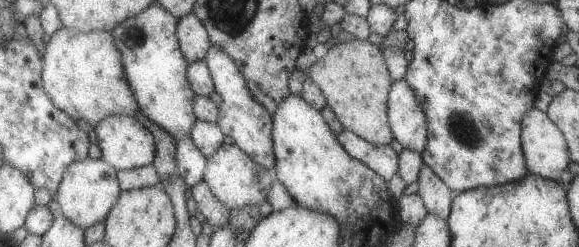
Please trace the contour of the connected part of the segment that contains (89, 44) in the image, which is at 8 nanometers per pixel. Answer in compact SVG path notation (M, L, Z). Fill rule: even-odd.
M62 27L50 39L43 56L43 84L57 105L76 120L87 121L92 128L112 115L134 117L137 101L125 79L121 53L108 31L80 32Z

